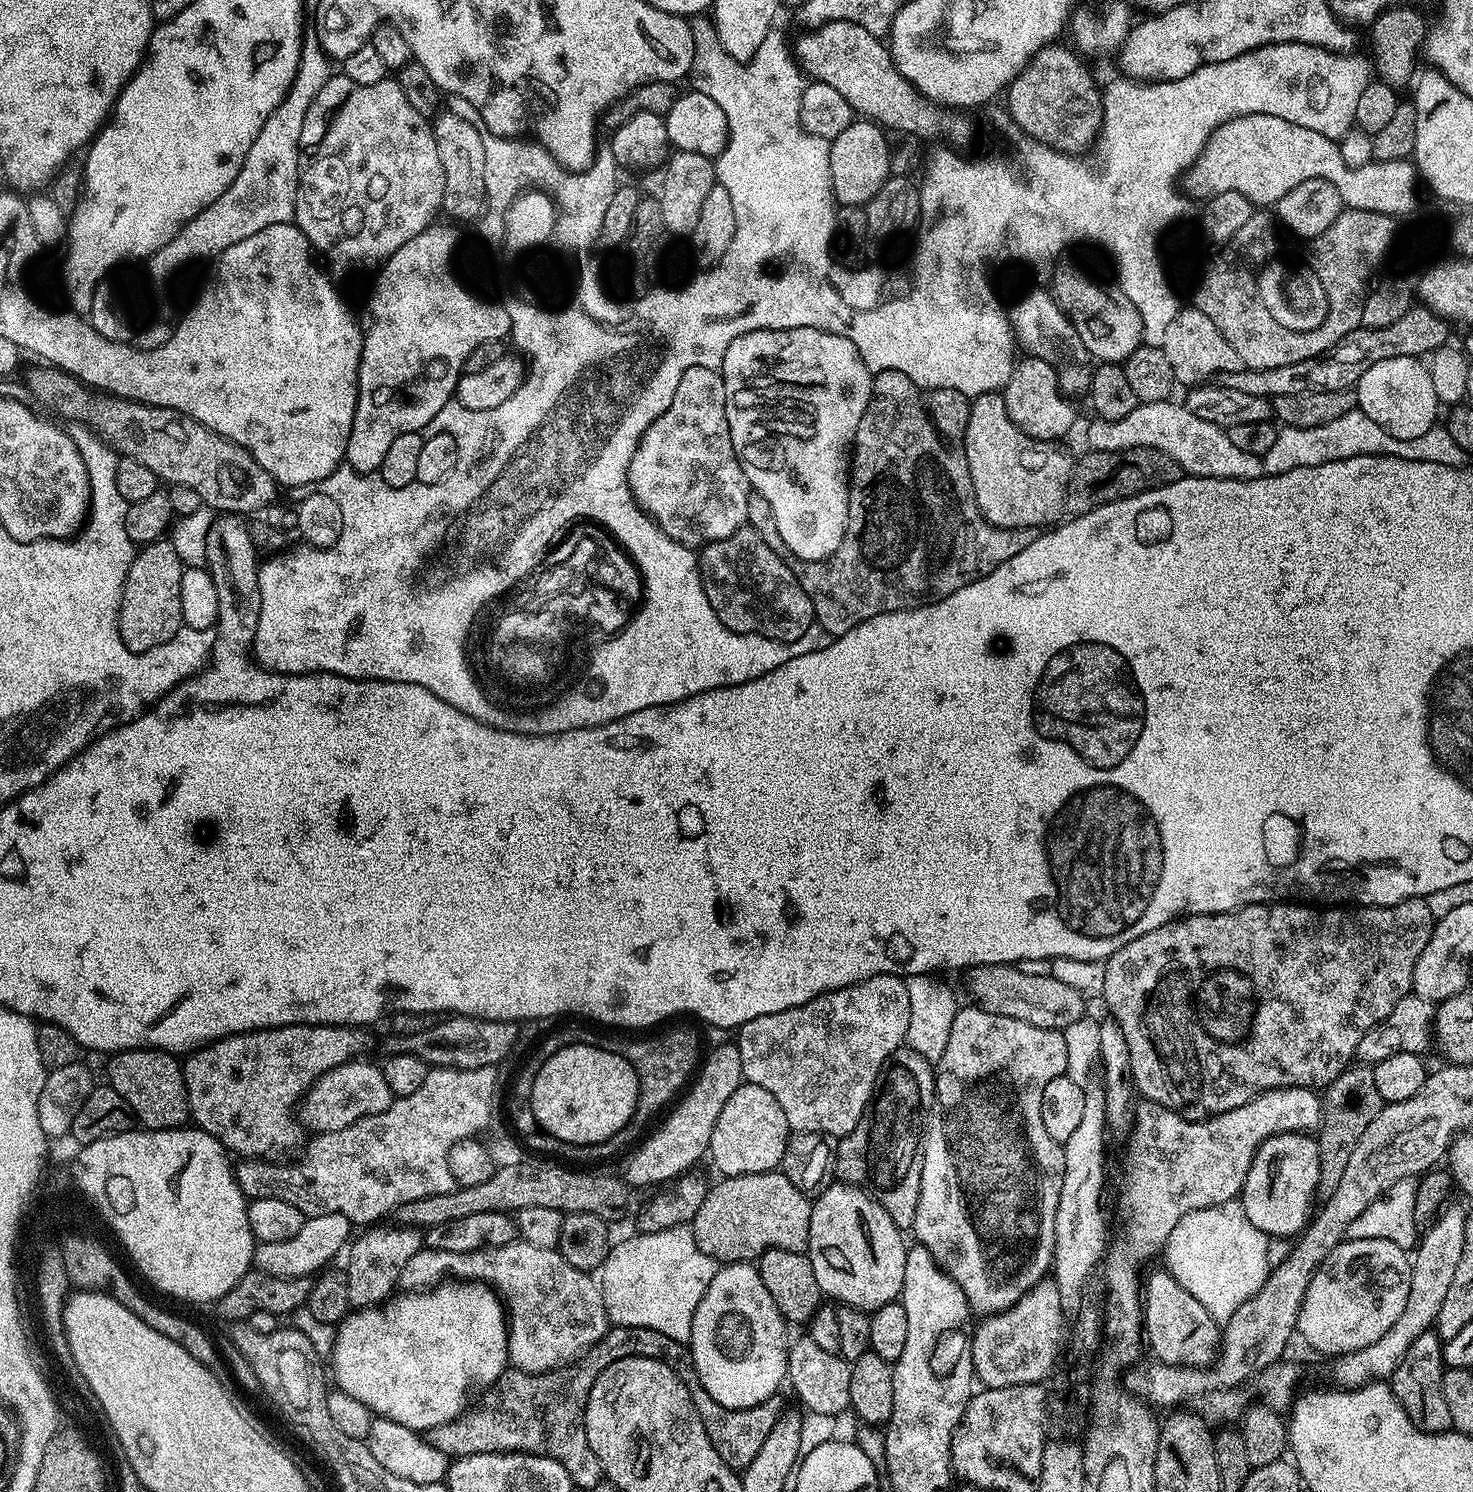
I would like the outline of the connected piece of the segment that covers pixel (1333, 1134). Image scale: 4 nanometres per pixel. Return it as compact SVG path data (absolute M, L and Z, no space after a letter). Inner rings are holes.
M1350 1066L1334 1082L1323 1089L1322 1115L1318 1135L1315 1137L1318 1146L1318 1162L1320 1163L1319 1195L1326 1198L1338 1190L1338 1182L1342 1182L1342 1173L1346 1170L1346 1162L1350 1162L1350 1154L1354 1154L1354 1146L1358 1146L1358 1138L1366 1134L1366 1126L1378 1118L1385 1105L1382 1094L1378 1094L1378 1086L1374 1083L1374 1074L1368 1066Z

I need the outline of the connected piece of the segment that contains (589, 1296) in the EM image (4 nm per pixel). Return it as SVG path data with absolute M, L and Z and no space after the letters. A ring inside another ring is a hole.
M519 1238L506 1246L479 1248L476 1252L447 1252L421 1247L414 1258L410 1258L406 1266L402 1266L399 1287L405 1292L419 1292L437 1287L445 1278L455 1278L460 1282L479 1282L495 1290L506 1309L508 1358L511 1367L521 1372L548 1373L573 1364L584 1352L595 1347L610 1329L599 1283L589 1273L570 1266L570 1262L566 1262L564 1255L556 1248L530 1246L530 1242Z

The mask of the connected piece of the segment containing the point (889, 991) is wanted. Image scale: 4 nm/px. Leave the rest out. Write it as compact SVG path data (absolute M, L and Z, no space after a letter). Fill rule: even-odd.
M878 974L874 978L866 978L862 982L839 988L833 992L823 992L818 998L814 998L802 1006L794 1006L790 1010L782 1010L778 1014L766 1014L762 1018L754 1018L750 1022L740 1025L738 1029L740 1037L735 1037L734 1042L742 1054L742 1074L745 1081L754 1086L762 1086L762 1090L770 1090L770 1094L774 1094L774 1098L778 1098L778 1106L782 1106L782 1114L786 1114L786 1122L792 1132L819 1132L820 1135L829 1138L839 1138L850 1134L850 1130L854 1130L854 1126L858 1126L858 1118L862 1118L862 1114L870 1102L876 1079L886 1058L890 1058L890 1054L894 1054L894 1050L907 1041L908 1027L910 1026L910 994L906 991L907 985L905 977Z

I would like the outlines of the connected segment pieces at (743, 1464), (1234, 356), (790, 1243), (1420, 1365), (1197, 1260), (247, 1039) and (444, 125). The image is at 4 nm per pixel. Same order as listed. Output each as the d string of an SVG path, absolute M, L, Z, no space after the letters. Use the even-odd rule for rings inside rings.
M694 1365L684 1368L681 1378L690 1390L694 1406L702 1418L702 1426L706 1426L706 1434L712 1445L718 1450L718 1454L732 1468L737 1470L748 1468L750 1462L754 1462L758 1450L762 1450L762 1442L766 1442L770 1430L774 1430L774 1426L780 1421L781 1415L785 1411L786 1405L780 1401L781 1397L779 1395L771 1396L766 1398L766 1402L749 1408L727 1408L714 1402L714 1398L710 1398L708 1391L700 1385Z
M1195 306L1181 307L1174 314L1174 322L1170 322L1166 330L1163 350L1166 358L1170 358L1174 378L1180 386L1200 386L1216 375L1237 372L1244 367L1242 358L1238 358L1238 350L1222 338L1222 330L1218 330L1218 326L1214 326L1214 322L1210 322L1210 318Z
M773 1170L770 1172L759 1172L758 1174L742 1174L741 1176L726 1176L717 1179L717 1184L713 1183L706 1194L706 1202L702 1202L702 1206L698 1210L698 1214L694 1214L690 1225L694 1234L694 1242L698 1242L698 1248L702 1250L702 1254L706 1254L711 1260L725 1264L742 1264L745 1262L755 1262L766 1250L771 1248L781 1248L782 1250L794 1250L795 1252L804 1252L808 1247L808 1239L810 1238L810 1214L812 1213L812 1200L802 1190L798 1190L798 1186L794 1186L794 1182L790 1182L790 1178L786 1178L783 1171Z
M1427 1330L1418 1334L1414 1342L1410 1342L1410 1348L1406 1350L1406 1356L1398 1362L1398 1366L1390 1377L1392 1393L1398 1398L1402 1410L1423 1432L1447 1432L1452 1428L1450 1418L1450 1406L1446 1406L1446 1394L1444 1393L1444 1354L1442 1341L1435 1331Z
M1239 1199L1227 1200L1218 1206L1210 1206L1202 1210L1194 1210L1186 1214L1170 1230L1168 1240L1164 1244L1162 1260L1165 1260L1166 1271L1170 1273L1182 1286L1182 1290L1188 1291L1192 1297L1198 1298L1206 1310L1217 1322L1225 1322L1234 1314L1236 1307L1257 1294L1266 1277L1264 1259L1268 1256L1269 1237L1258 1231L1246 1218L1244 1206Z
M284 1024L280 1028L257 1028L254 1032L239 1032L236 1036L224 1036L220 1040L213 1040L211 1044L204 1045L203 1048L196 1049L183 1061L184 1085L186 1086L186 1098L188 1099L188 1114L191 1123L195 1127L201 1128L206 1134L210 1134L229 1153L240 1158L280 1158L283 1152L288 1152L291 1148L299 1149L306 1140L306 1129L300 1123L297 1116L297 1108L304 1098L305 1092L315 1084L316 1079L338 1066L348 1063L365 1055L368 1048L368 1036L363 1027L341 1026L338 1024Z
M441 111L439 115L431 121L434 142L438 146L438 159L442 162L442 174L446 174L446 190L444 191L443 211L449 212L453 216L451 219L475 221L484 211L486 205L484 201L483 178L485 175L485 147L483 146L484 132L479 127L466 118L460 116L459 111L452 112Z

